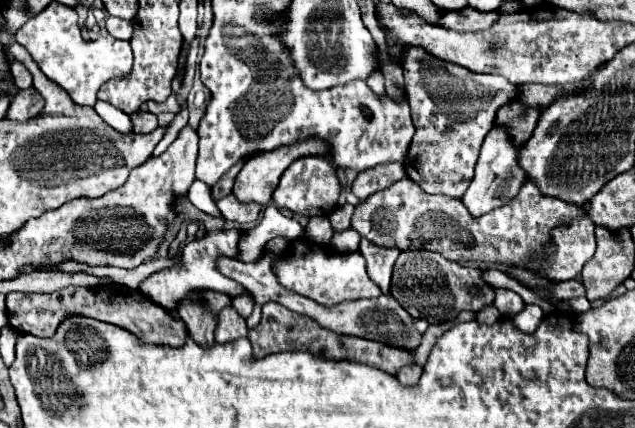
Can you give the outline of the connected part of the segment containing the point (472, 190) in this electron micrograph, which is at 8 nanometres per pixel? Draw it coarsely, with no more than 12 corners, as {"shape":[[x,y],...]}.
{"shape":[[494,127],[462,203],[480,217],[526,183],[518,147]]}

